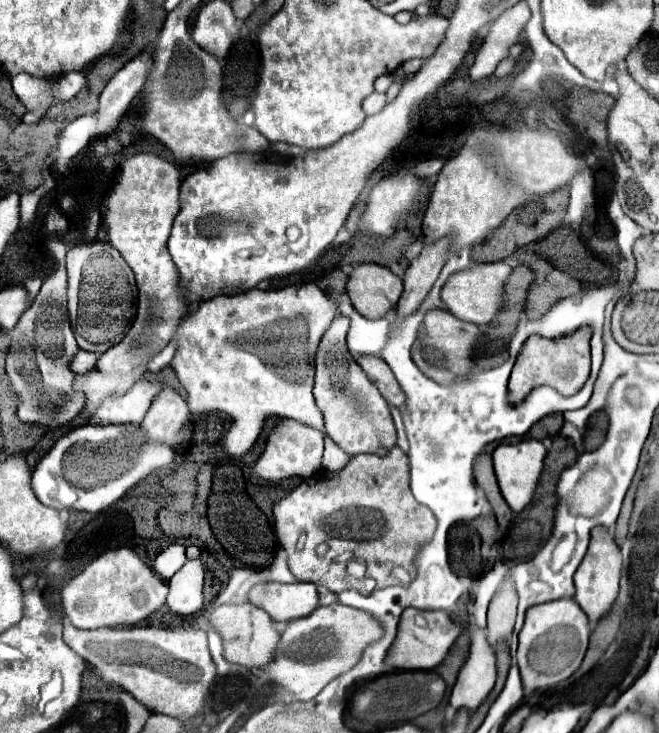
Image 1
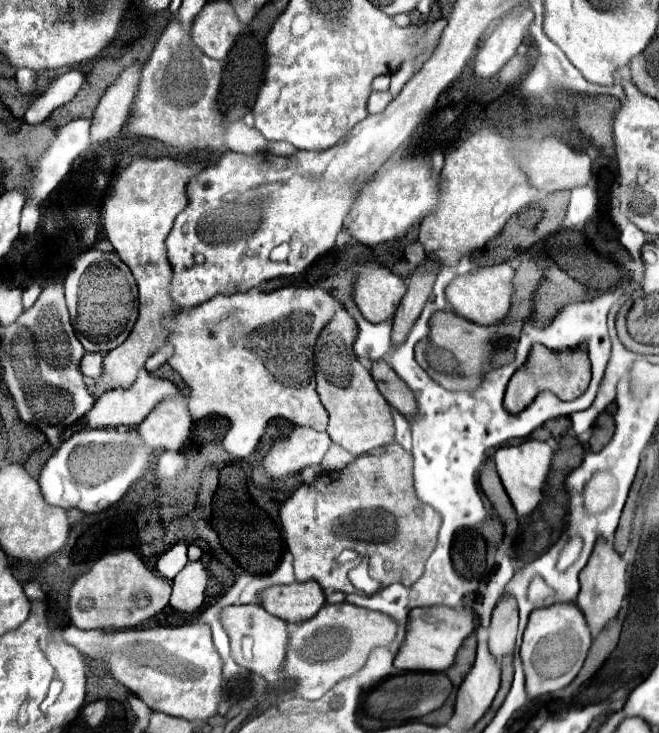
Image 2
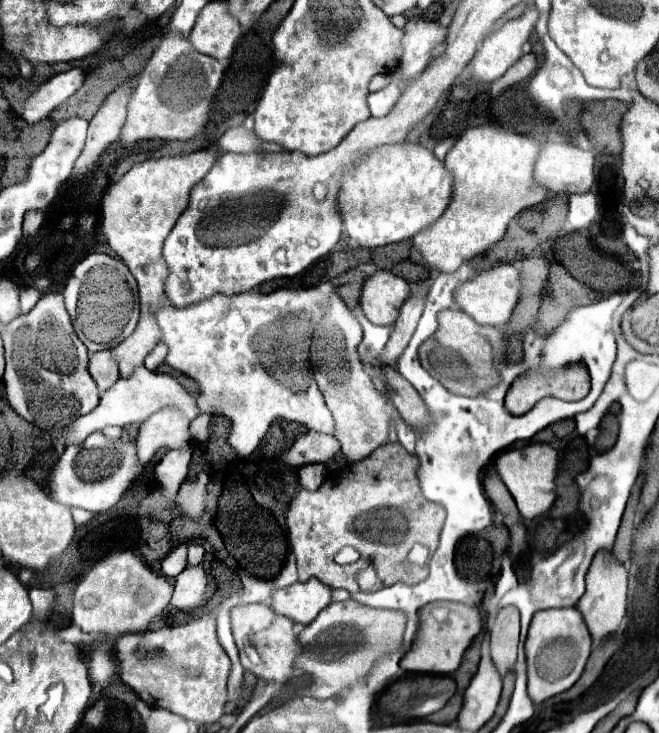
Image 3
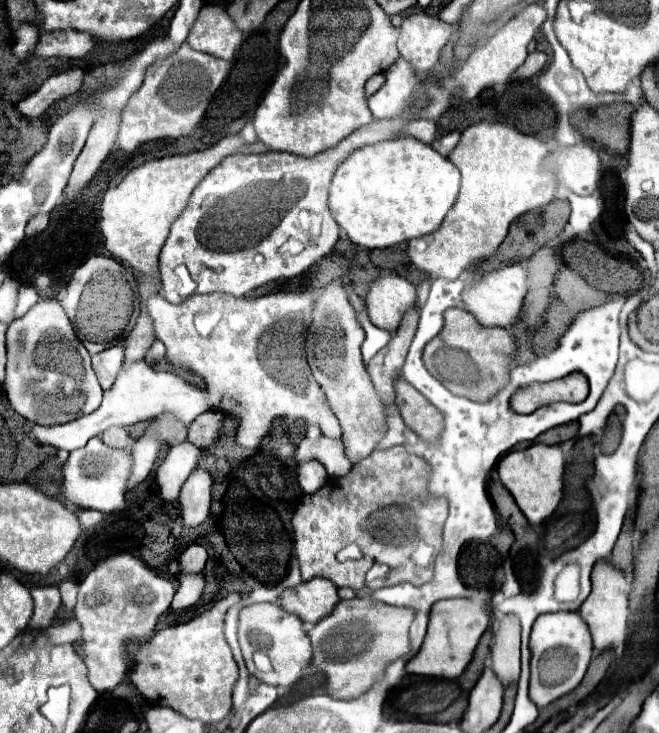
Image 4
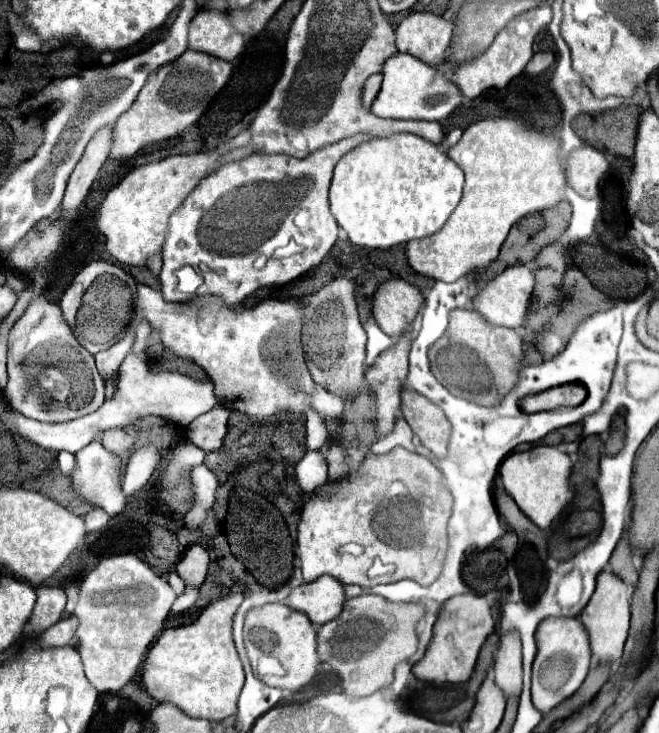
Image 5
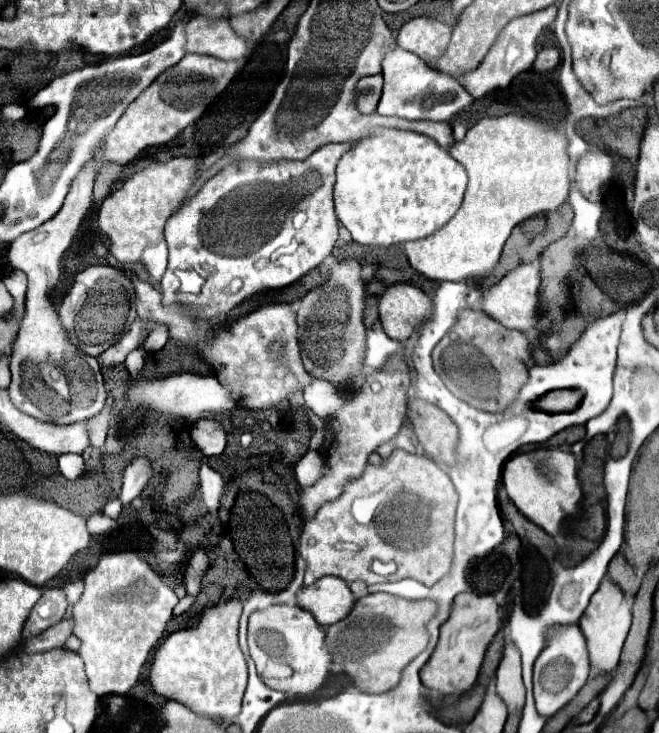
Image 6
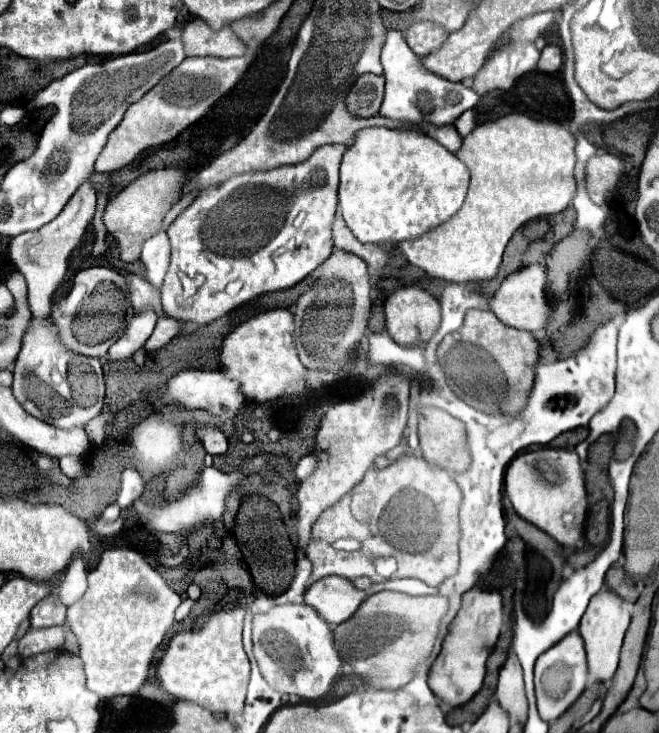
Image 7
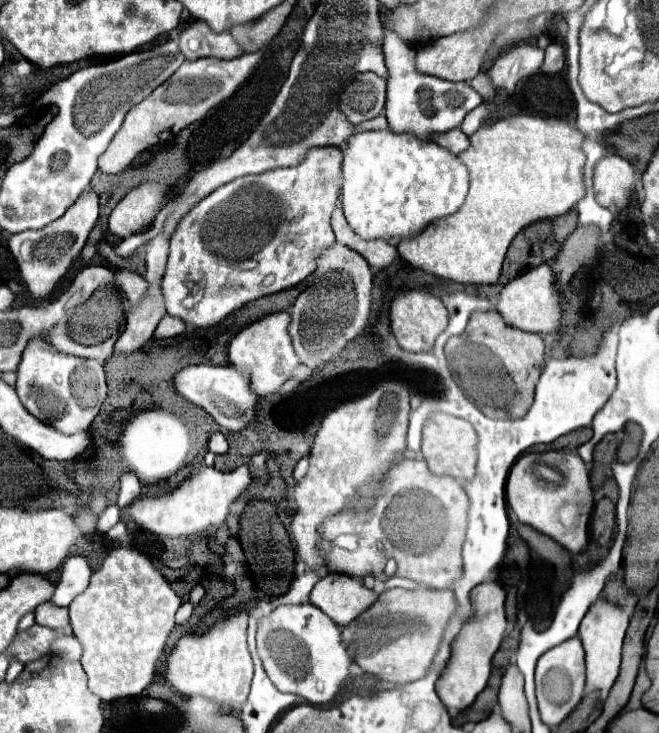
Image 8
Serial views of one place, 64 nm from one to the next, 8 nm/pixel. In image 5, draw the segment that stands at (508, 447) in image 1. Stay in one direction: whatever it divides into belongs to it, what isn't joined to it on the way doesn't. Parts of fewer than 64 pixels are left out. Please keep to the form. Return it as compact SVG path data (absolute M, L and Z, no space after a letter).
M536 446L528 452L514 452L500 464L500 478L506 492L514 498L518 508L542 530L548 530L552 520L572 500L570 490L570 458L556 446Z

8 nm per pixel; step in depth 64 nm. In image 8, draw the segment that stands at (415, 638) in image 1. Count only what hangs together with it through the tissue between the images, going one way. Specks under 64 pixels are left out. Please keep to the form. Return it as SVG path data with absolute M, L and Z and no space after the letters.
M496 582L478 584L470 592L472 616L462 624L460 634L450 644L450 658L436 682L436 694L440 696L442 704L454 716L476 700L476 696L484 690L484 686L490 678L490 660L496 654L496 650L504 638L504 630L506 630L504 600L506 600L506 594L500 588L500 584L496 584Z

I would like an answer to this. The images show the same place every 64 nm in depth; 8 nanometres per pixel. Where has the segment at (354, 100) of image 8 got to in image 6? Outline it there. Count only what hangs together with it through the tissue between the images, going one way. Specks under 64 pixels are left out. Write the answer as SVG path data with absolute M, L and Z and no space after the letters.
M382 74L362 78L358 82L358 92L356 92L358 110L364 114L374 112L378 100L380 100L380 92L382 92Z

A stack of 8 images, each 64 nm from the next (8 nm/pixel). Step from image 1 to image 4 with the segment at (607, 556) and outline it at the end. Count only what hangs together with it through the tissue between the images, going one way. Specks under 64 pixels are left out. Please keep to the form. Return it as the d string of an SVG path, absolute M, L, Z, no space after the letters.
M598 560L592 570L592 592L580 606L580 616L590 628L592 640L594 640L594 654L600 654L608 648L614 648L616 652L622 650L626 640L626 618L628 618L628 594L630 594L630 582L626 580L626 574L612 566L608 560Z

